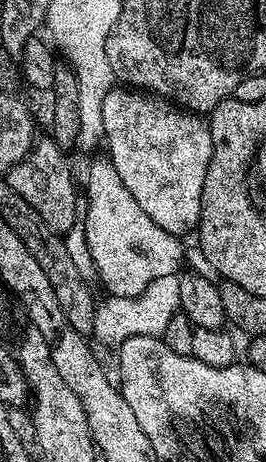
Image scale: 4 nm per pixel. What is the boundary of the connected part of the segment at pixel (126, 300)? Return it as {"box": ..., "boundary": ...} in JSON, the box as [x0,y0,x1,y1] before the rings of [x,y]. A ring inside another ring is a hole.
{"box":[93,273,181,346],"boundary":[[[169,273],[165,277],[156,278],[138,296],[107,295],[97,303],[93,337],[112,346],[119,346],[122,341],[130,337],[161,337],[167,323],[176,312],[180,311],[180,304],[181,282],[177,273]]]}

